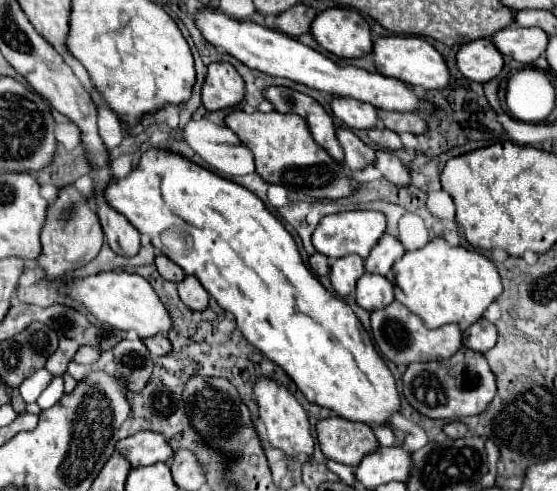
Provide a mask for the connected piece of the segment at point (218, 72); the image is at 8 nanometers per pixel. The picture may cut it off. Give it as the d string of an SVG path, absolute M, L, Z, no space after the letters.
M228 62L208 66L206 82L202 88L202 106L210 112L224 110L240 104L244 98L244 80Z

